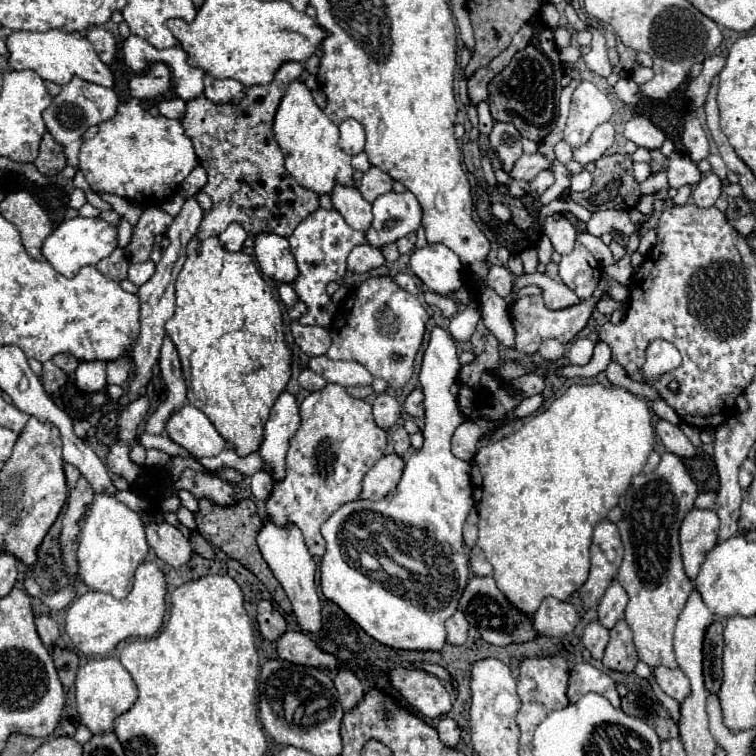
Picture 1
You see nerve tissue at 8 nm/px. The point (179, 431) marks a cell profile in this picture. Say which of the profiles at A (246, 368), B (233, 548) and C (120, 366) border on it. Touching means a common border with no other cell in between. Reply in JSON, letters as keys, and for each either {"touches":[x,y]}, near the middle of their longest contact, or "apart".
{"A":{"touches":[209,421]},"B":"apart","C":"apart"}

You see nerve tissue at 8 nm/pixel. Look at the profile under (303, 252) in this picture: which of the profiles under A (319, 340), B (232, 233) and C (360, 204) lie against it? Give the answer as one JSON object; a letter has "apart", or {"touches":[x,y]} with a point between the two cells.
{"A":{"touches":[312,325]},"B":"apart","C":{"touches":[347,222]}}

